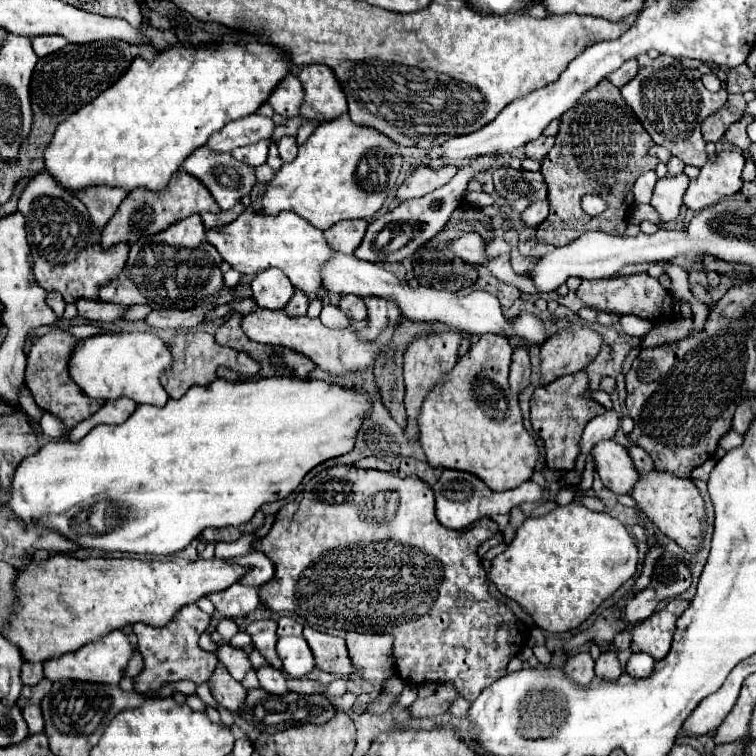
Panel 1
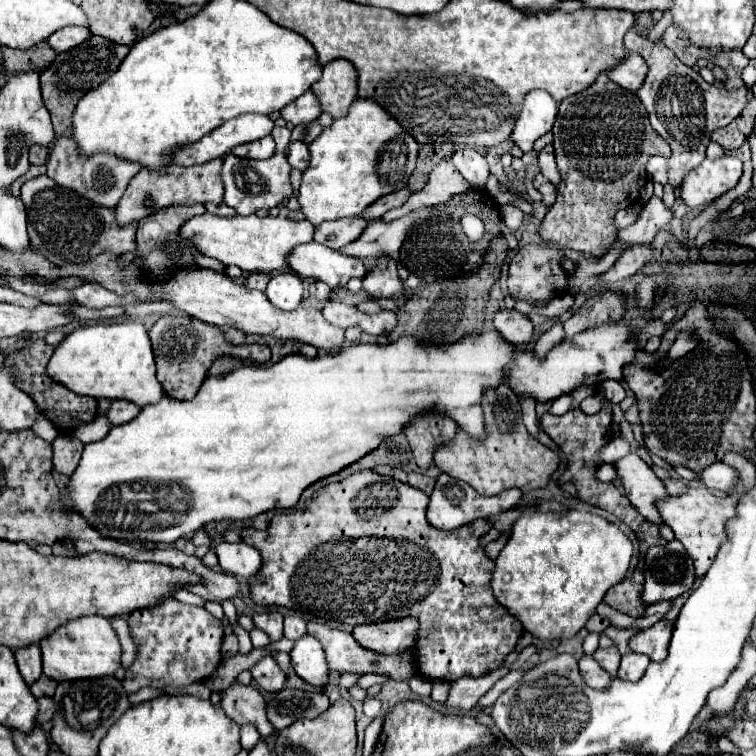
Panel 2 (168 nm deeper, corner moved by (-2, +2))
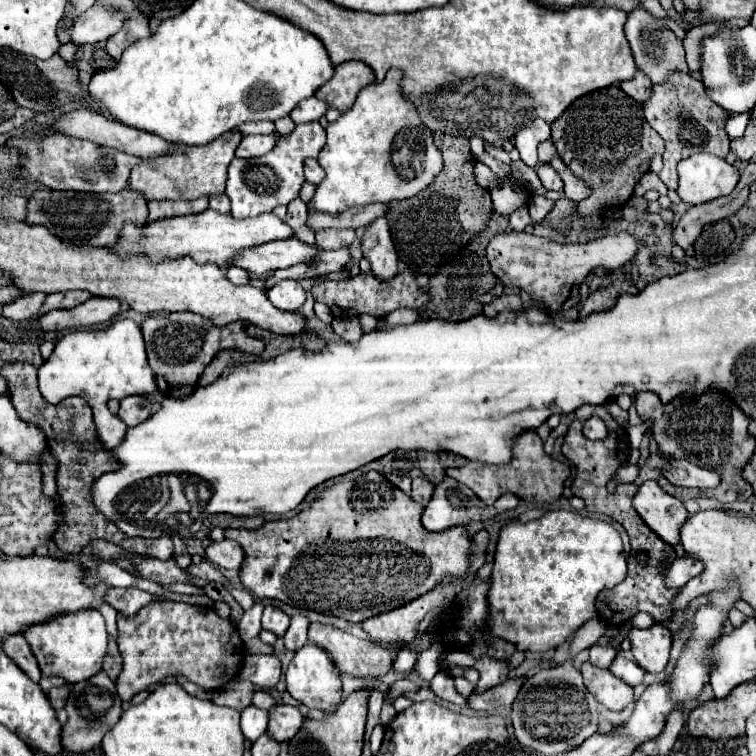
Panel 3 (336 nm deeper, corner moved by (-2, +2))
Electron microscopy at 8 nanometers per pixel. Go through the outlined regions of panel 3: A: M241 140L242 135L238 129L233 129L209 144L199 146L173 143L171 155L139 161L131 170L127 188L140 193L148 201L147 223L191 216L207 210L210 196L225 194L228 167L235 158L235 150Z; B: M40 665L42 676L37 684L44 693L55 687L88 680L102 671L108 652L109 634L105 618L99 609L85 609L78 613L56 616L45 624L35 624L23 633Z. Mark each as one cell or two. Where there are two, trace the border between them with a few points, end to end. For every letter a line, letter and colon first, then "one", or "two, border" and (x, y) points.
A: two, border (208, 197), (202, 195), (191, 200), (164, 198), (152, 199), (148, 202)
B: two, border (42, 675), (56, 675), (62, 677), (68, 683)

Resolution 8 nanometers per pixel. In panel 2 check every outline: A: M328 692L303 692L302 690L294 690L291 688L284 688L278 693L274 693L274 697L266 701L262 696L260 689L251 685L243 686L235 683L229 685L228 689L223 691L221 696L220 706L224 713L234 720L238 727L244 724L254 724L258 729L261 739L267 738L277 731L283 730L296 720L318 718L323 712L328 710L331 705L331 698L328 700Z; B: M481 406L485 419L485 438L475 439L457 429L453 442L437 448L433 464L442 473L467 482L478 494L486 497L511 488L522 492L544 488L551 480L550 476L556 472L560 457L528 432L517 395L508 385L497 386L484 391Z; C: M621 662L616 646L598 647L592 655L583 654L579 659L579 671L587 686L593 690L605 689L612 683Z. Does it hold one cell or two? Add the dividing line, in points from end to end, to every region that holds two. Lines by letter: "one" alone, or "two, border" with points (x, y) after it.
A: two, border (267, 701), (265, 709), (267, 720), (277, 730)
B: one
C: two, border (591, 655), (601, 667), (612, 677)

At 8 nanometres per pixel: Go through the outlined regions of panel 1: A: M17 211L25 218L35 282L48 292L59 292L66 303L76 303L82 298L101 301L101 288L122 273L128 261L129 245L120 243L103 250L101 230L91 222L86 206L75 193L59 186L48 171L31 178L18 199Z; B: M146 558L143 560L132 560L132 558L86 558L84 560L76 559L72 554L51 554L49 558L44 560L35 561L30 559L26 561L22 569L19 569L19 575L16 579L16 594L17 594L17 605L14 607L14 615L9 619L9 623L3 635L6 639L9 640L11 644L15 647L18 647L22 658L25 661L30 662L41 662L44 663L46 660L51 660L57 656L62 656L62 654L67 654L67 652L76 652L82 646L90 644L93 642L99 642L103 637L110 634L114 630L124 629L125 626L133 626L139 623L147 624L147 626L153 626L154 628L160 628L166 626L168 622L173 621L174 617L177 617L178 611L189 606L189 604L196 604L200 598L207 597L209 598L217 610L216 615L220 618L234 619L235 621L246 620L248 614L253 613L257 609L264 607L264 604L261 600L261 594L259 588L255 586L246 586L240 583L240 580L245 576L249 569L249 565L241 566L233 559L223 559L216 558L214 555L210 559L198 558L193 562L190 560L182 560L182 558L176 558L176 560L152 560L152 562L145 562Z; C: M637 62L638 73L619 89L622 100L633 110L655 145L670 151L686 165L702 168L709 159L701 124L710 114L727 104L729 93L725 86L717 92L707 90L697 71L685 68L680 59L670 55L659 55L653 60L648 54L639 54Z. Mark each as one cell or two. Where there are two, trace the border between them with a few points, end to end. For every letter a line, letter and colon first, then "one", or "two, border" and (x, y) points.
A: one
B: two, border (239, 581), (235, 581), (225, 589), (209, 593), (206, 596)
C: one

